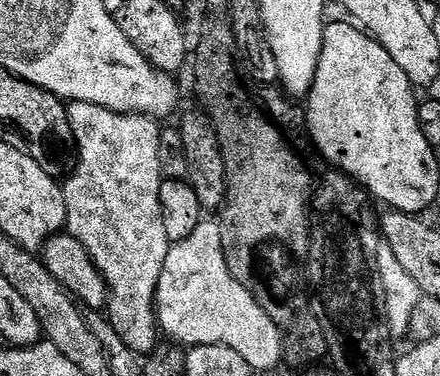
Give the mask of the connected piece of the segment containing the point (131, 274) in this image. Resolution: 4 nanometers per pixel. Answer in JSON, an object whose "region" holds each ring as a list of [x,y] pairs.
{"region":[[[83,101],[69,102],[66,114],[68,115],[68,123],[72,123],[72,135],[74,136],[77,153],[76,164],[72,172],[61,182],[64,207],[66,208],[65,232],[77,239],[84,247],[84,251],[88,251],[92,263],[96,263],[100,275],[106,280],[108,296],[105,312],[108,314],[110,326],[116,331],[116,335],[120,335],[120,339],[130,348],[131,353],[149,355],[159,348],[158,337],[160,338],[160,330],[158,327],[158,313],[154,310],[154,296],[160,283],[160,271],[164,271],[164,259],[168,259],[168,251],[172,244],[164,229],[165,215],[160,201],[160,189],[164,180],[160,171],[160,135],[162,129],[159,122],[153,117],[144,117],[141,113],[117,113],[111,109],[105,109],[99,105],[84,103]]]}

